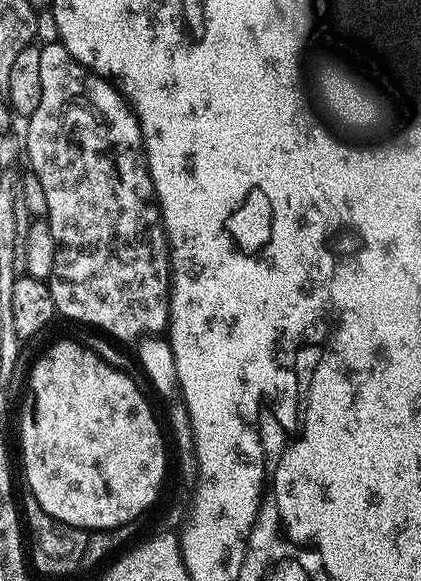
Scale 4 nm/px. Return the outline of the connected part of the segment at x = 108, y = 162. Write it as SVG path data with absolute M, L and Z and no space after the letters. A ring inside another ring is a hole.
M59 41L44 44L39 53L39 74L43 80L43 93L35 113L27 120L25 126L25 151L29 154L32 174L39 177L43 185L43 194L47 196L47 222L51 229L51 237L57 242L55 253L55 269L51 269L51 277L47 280L51 289L51 297L57 306L57 315L66 315L77 323L86 323L89 327L98 327L106 331L113 339L121 343L132 344L146 337L157 337L169 326L169 238L165 235L165 226L161 223L161 205L151 181L149 163L145 159L145 143L141 140L141 126L137 124L137 116L132 107L125 102L124 95L117 90L108 79L103 79L93 71L88 71Z

